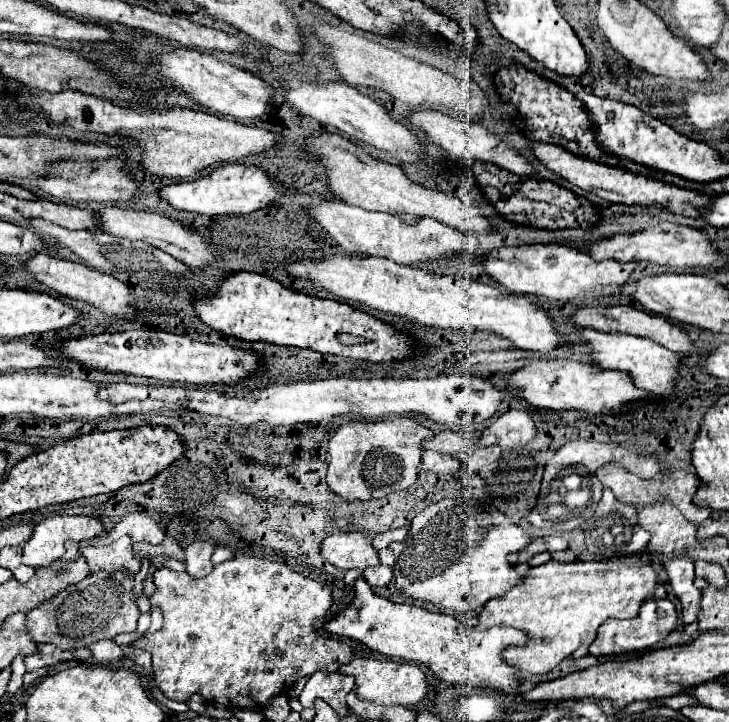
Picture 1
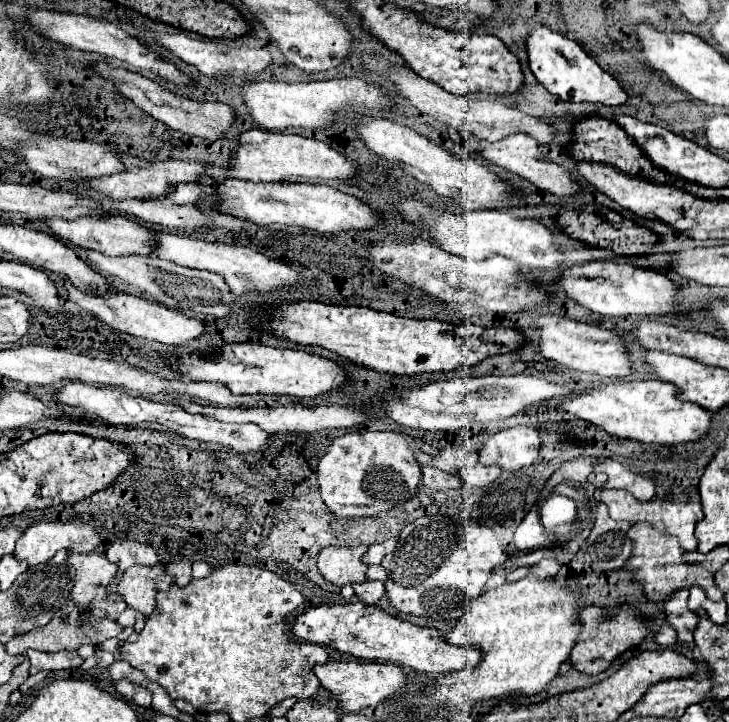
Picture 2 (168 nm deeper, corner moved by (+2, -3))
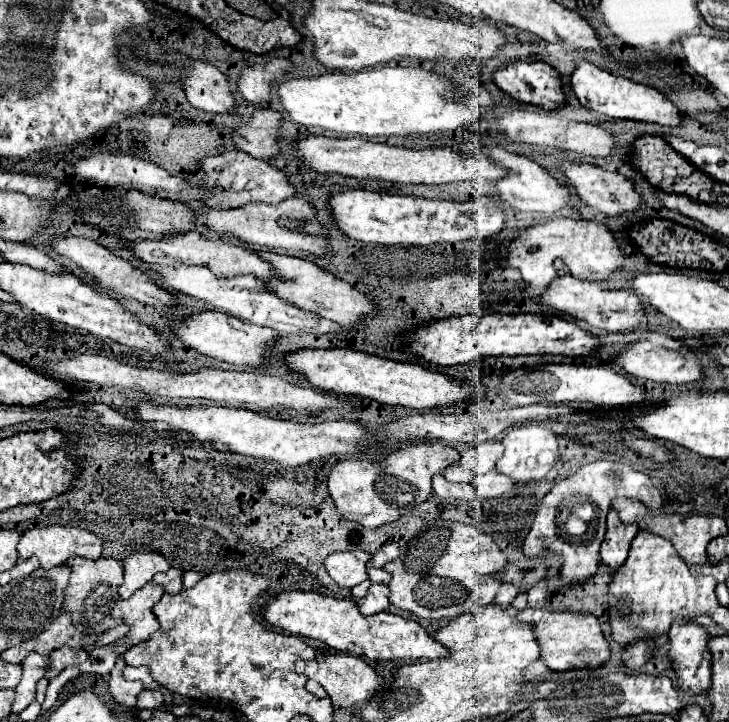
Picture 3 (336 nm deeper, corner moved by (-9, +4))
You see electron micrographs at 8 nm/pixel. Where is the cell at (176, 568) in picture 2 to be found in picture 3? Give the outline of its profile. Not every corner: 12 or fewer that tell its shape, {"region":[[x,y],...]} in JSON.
{"region":[[168,569],[158,573],[152,583],[164,587],[164,593],[182,591],[182,571]]}

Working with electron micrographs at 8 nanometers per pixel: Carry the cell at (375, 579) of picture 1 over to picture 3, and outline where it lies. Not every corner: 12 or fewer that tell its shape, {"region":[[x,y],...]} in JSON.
{"region":[[372,585],[358,603],[364,615],[388,611],[388,585]]}

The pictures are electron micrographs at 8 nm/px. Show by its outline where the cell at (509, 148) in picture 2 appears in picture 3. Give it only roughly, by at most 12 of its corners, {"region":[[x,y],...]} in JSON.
{"region":[[558,161],[582,201],[610,217],[644,199],[630,177]]}

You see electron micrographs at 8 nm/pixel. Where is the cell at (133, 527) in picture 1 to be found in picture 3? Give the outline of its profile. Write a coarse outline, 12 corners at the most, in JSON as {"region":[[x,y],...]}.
{"region":[[160,553],[124,559],[120,599],[128,599],[170,565]]}

